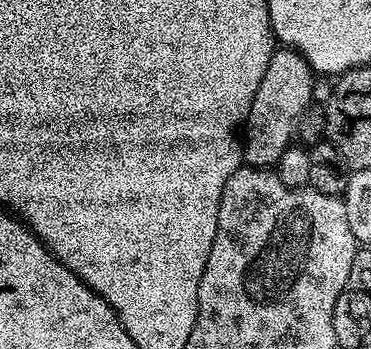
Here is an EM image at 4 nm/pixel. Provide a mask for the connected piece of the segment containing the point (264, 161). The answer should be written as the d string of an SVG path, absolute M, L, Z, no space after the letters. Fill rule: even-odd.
M282 46L276 47L275 53L269 58L269 70L265 70L261 77L261 86L257 86L257 94L253 94L253 106L247 115L245 135L241 140L243 159L250 167L270 169L278 164L281 154L292 147L299 131L301 114L313 107L311 95L315 92L315 80L317 81L316 73L312 72L300 52Z

